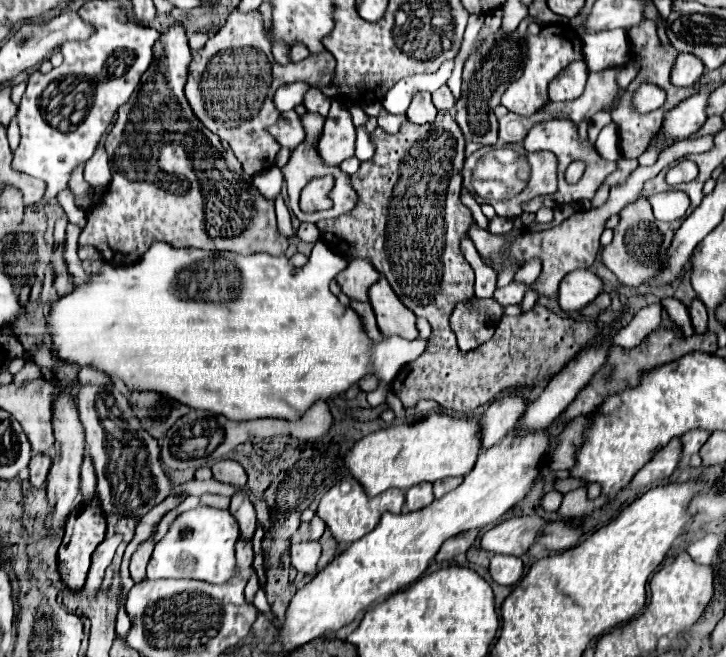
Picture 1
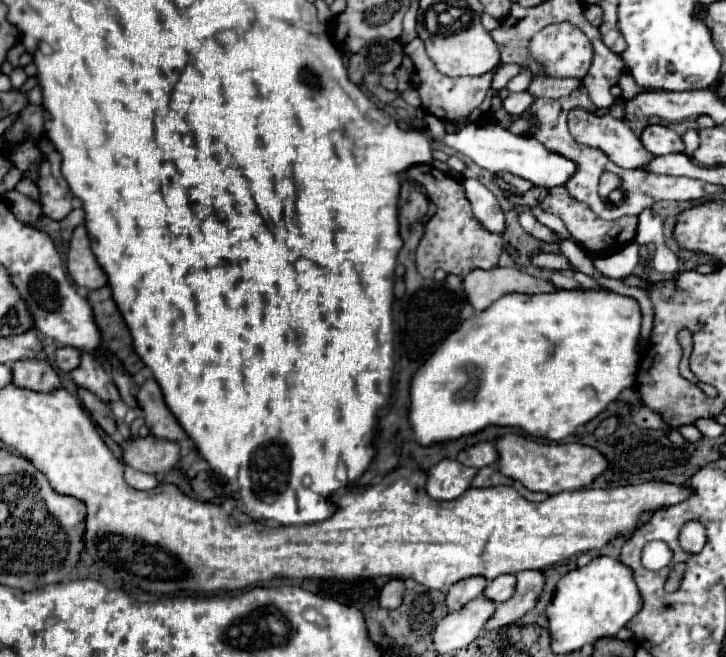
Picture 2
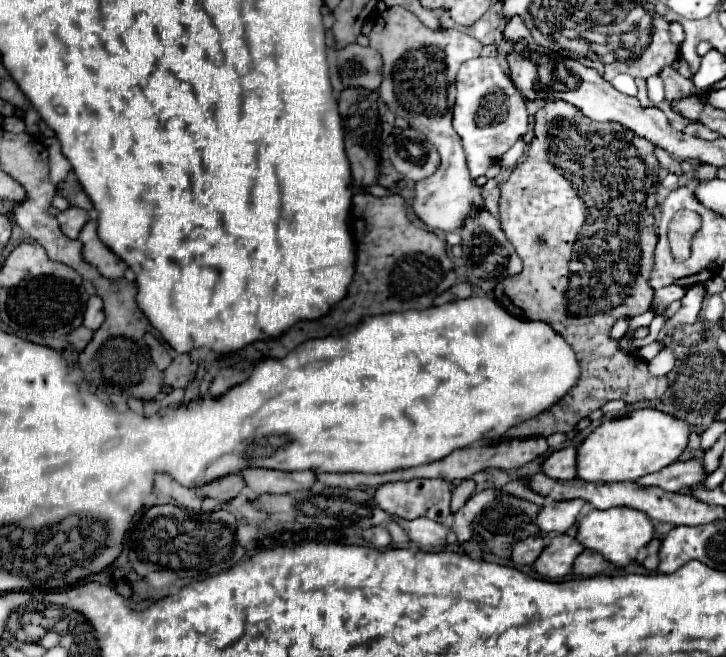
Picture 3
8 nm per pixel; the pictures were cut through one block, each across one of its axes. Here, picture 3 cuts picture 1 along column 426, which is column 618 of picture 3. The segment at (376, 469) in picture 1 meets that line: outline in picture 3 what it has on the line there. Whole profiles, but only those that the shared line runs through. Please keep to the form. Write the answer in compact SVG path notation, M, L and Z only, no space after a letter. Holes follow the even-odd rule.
M652 408L598 426L578 448L578 478L586 482L628 482L674 464L688 446L688 422Z

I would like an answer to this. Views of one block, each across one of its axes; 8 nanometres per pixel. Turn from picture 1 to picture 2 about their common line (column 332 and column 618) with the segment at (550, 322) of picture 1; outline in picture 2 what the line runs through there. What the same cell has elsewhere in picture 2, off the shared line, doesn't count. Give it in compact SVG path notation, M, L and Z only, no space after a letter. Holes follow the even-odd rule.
M558 186L554 190L548 190L546 198L542 200L540 208L544 212L550 212L554 216L558 216L566 230L580 242L580 246L590 252L590 254L610 254L610 252L616 252L618 248L626 246L628 242L634 240L636 236L636 228L638 228L638 218L636 216L624 216L624 218L618 218L618 220L602 220L600 216L596 216L584 202L578 202L574 200L568 190L564 186Z

